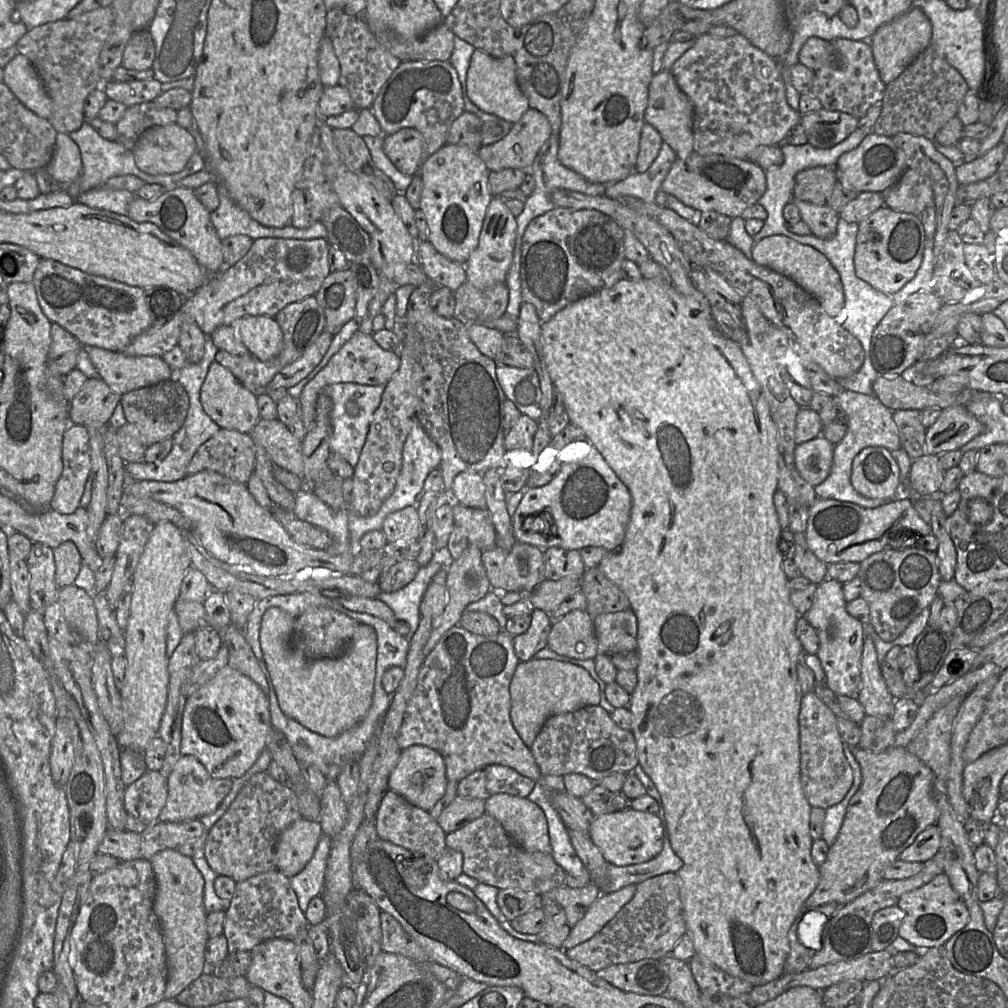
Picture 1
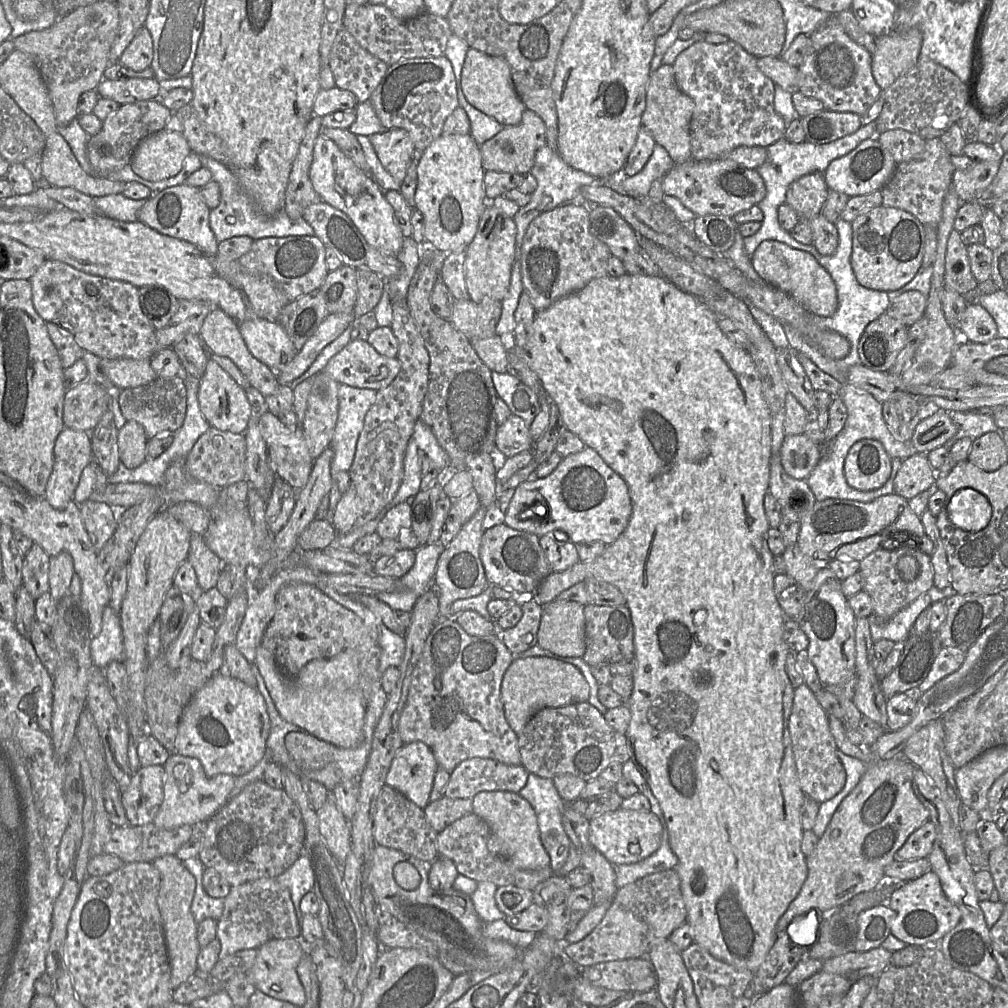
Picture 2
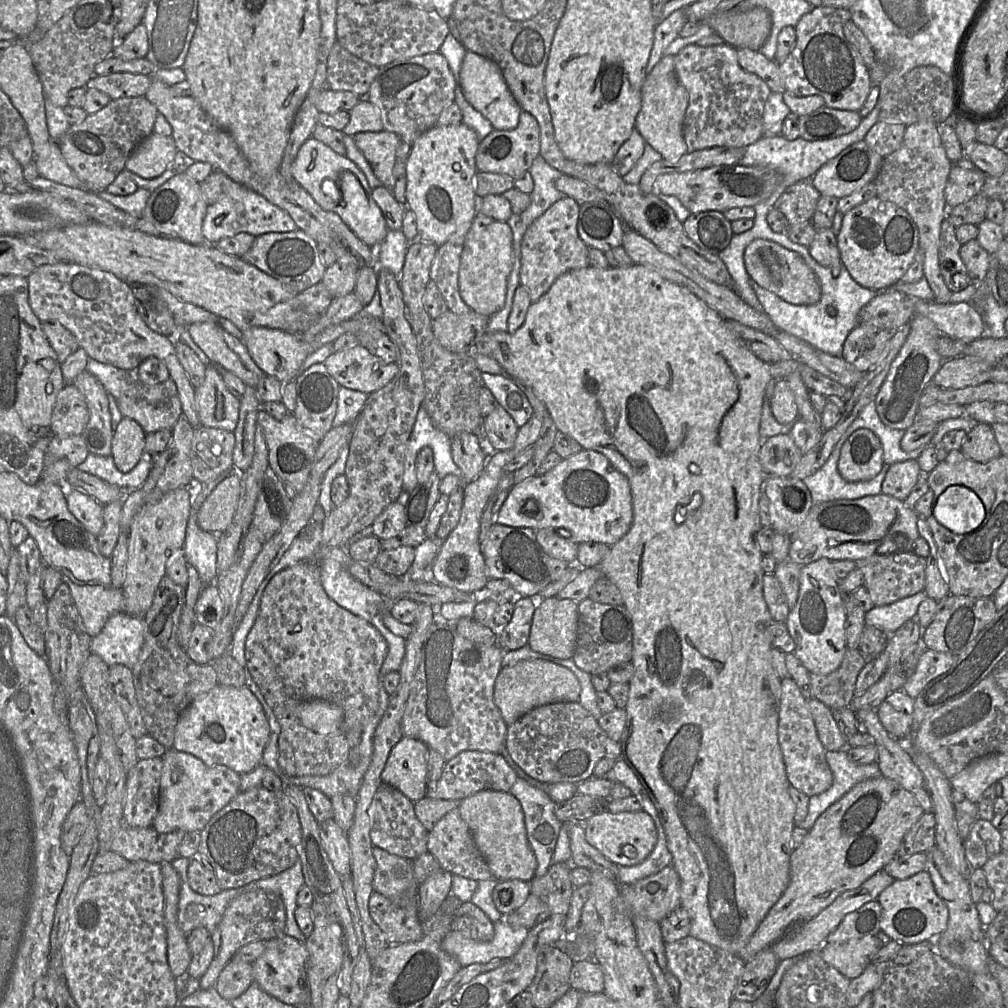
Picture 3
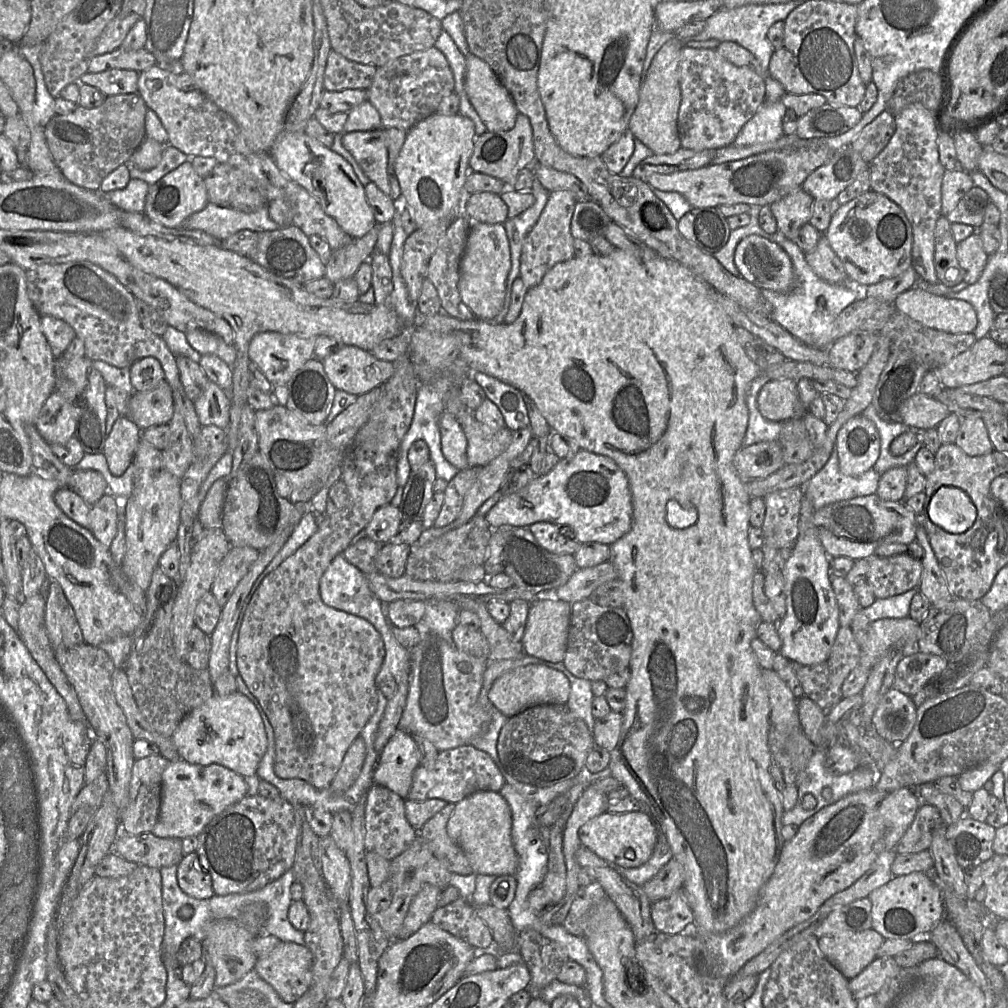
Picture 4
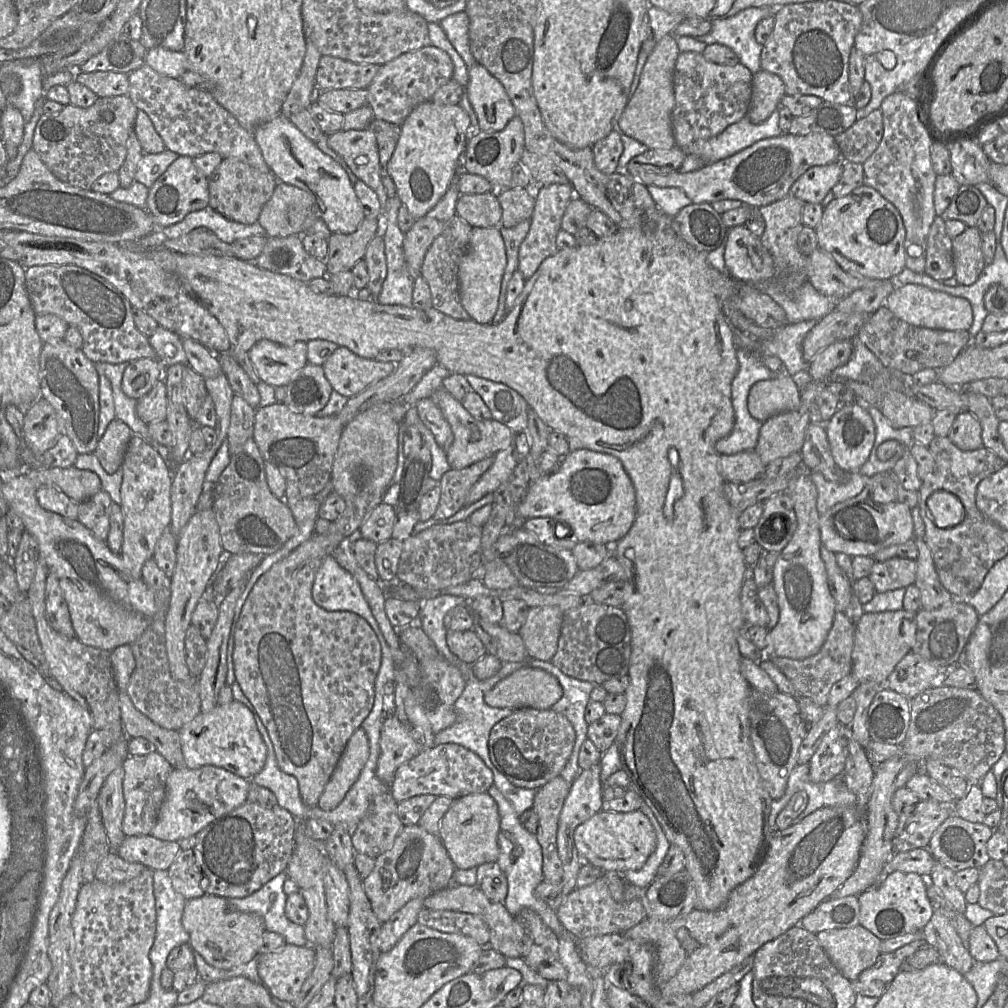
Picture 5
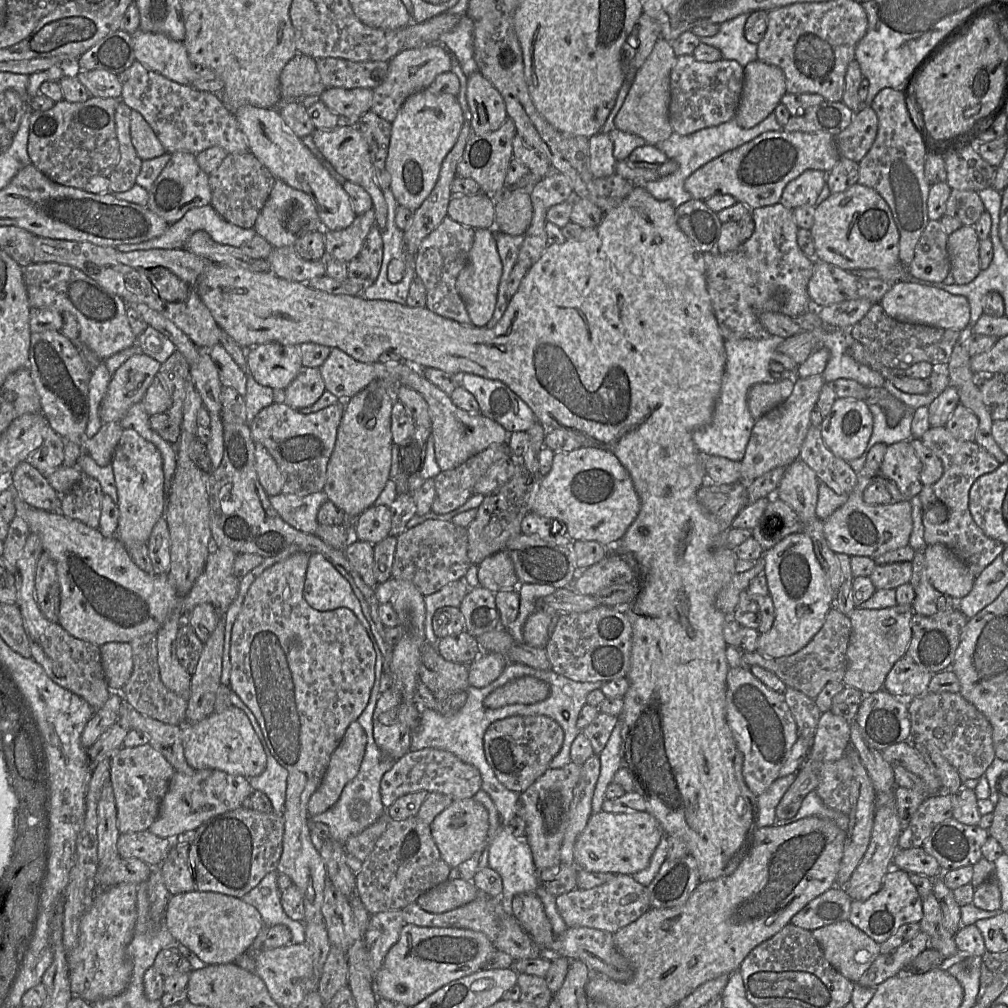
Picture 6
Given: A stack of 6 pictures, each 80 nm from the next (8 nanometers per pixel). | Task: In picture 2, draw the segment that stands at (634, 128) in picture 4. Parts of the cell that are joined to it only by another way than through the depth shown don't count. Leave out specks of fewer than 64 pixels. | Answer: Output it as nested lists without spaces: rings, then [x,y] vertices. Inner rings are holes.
[[[662,64],[650,74],[646,88],[646,105],[641,116],[641,126],[653,136],[656,144],[663,146],[675,163],[693,160],[691,156],[690,122],[694,101],[678,87],[673,65]]]

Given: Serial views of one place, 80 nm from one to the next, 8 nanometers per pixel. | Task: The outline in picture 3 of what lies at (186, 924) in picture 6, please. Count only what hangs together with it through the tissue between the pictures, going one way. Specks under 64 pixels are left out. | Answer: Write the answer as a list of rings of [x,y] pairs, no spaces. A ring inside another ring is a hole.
[[[233,957],[221,972],[215,988],[225,1000],[231,1002],[245,993],[253,982],[253,964]]]

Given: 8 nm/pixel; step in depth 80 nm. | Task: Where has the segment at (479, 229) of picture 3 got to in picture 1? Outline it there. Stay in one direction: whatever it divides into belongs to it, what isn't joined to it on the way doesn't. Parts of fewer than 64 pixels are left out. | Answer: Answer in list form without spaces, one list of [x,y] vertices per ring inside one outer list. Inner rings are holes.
[[[499,195],[493,197],[486,211],[478,245],[465,262],[467,281],[480,289],[506,282],[513,261],[516,234],[516,216],[512,214]]]

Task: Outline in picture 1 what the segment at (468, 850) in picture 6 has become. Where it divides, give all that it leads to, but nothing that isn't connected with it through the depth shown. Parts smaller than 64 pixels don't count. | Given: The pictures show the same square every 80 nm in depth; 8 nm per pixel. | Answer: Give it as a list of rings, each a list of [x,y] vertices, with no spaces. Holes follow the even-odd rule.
[[[494,794],[485,799],[485,813],[499,821],[525,850],[552,854],[546,816],[527,797]]]

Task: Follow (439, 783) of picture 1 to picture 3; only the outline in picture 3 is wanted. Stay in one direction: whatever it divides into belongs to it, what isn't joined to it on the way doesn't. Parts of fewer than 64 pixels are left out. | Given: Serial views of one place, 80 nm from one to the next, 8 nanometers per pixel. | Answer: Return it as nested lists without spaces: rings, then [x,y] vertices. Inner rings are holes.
[[[403,736],[389,754],[381,773],[382,783],[397,789],[413,802],[423,799],[428,783],[428,753],[425,743]]]

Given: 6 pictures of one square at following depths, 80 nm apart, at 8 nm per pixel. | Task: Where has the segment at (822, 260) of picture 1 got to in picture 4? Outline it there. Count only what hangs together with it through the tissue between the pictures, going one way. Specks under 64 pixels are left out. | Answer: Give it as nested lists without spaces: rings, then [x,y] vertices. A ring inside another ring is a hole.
[[[752,234],[744,237],[734,253],[739,276],[759,289],[788,293],[795,286],[789,255],[776,243]]]

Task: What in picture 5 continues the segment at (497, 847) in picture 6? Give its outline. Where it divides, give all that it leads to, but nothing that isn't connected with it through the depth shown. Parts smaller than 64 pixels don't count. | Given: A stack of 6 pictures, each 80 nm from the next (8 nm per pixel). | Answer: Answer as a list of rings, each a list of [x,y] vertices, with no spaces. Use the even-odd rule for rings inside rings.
[[[491,786],[487,793],[496,801],[500,816],[500,831],[498,834],[499,855],[495,864],[505,875],[508,884],[507,895],[502,904],[514,917],[523,908],[535,911],[557,936],[562,935],[566,930],[554,910],[535,896],[535,889],[544,878],[542,871],[542,849],[536,835],[524,828],[519,820],[520,815],[515,812],[511,803],[495,786]]]

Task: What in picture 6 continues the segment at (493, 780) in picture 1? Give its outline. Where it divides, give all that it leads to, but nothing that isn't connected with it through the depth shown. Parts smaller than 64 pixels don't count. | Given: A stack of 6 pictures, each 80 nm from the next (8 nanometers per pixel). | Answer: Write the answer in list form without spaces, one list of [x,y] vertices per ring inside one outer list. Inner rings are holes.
[[[434,748],[409,751],[395,761],[390,770],[382,777],[380,793],[386,810],[401,796],[426,791],[442,793],[453,801],[472,798],[481,790],[482,778],[479,770],[458,758],[452,752]]]

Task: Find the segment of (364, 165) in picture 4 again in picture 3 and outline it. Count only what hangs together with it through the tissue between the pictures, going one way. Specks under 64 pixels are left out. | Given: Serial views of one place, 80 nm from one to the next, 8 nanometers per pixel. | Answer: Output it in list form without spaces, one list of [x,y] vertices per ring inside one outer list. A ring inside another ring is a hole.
[[[391,131],[358,132],[353,136],[355,145],[369,162],[373,173],[393,194],[396,178],[393,174],[396,148],[400,137]]]

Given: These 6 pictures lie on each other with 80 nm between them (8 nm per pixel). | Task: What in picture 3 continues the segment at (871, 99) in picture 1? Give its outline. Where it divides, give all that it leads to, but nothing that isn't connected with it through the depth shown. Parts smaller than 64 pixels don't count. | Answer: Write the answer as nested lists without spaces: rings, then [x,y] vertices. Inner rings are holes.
[[[830,6],[814,7],[800,18],[794,26],[796,32],[795,47],[788,57],[779,63],[785,92],[790,92],[795,96],[819,95],[825,100],[825,105],[830,108],[860,111],[870,93],[872,82],[870,69],[844,34],[844,24],[849,19],[851,19],[849,9]]]

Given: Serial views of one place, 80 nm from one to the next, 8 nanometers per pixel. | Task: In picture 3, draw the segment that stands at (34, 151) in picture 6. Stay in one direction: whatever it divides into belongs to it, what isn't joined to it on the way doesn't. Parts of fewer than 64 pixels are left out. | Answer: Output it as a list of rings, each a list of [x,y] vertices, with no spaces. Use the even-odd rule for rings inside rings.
[[[145,96],[112,99],[100,111],[88,114],[83,122],[70,125],[57,143],[86,190],[100,193],[126,168],[126,162],[138,144],[154,133],[158,114],[157,108]]]

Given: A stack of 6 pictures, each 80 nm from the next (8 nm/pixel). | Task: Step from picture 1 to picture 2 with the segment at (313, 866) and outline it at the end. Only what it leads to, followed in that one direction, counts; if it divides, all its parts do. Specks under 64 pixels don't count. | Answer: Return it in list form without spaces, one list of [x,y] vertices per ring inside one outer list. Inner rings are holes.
[[[300,855],[294,864],[284,873],[276,877],[277,882],[290,891],[296,914],[300,920],[302,912],[300,902],[305,894],[313,891],[314,872],[310,859],[305,855]]]

